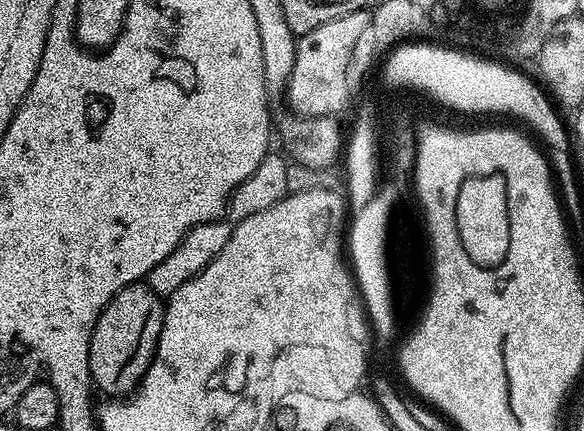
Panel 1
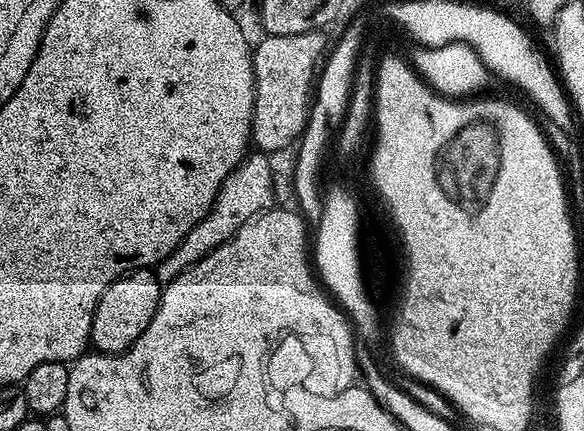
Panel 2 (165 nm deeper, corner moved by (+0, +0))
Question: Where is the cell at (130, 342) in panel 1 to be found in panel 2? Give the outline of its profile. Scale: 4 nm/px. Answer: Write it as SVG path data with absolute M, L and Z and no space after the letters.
M139 268L118 278L102 294L92 319L91 347L98 352L126 352L139 338L142 330L150 326L150 318L158 310L162 285L155 271Z

